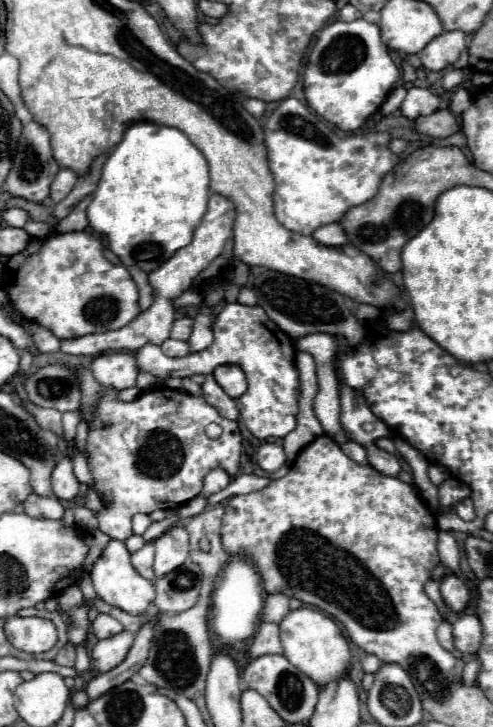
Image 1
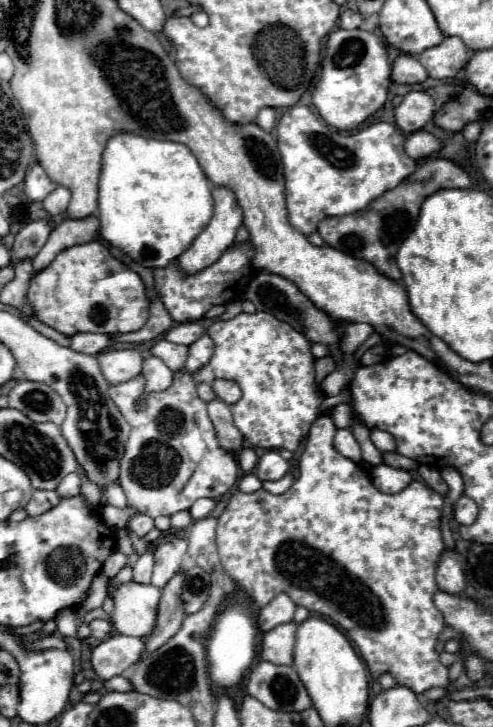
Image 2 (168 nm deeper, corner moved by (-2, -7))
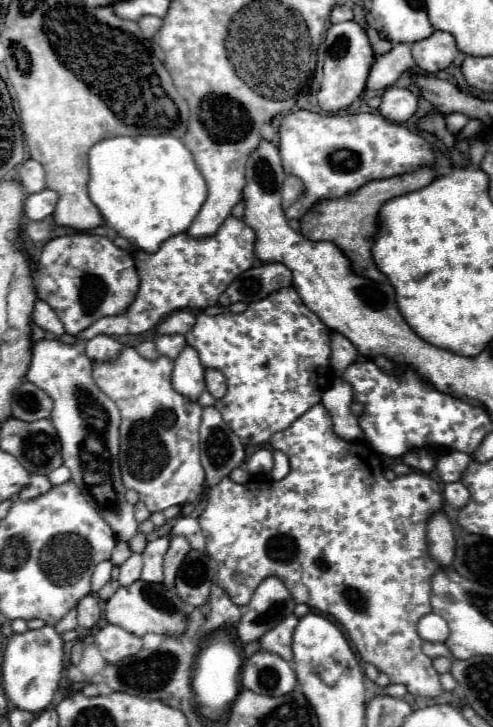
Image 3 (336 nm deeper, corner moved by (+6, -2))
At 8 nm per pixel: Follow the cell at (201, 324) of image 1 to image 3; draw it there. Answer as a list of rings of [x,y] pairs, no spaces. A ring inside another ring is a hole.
[[[186,347],[176,357],[172,371],[172,387],[190,401],[198,401],[198,397],[206,391],[204,367],[198,359],[198,353],[192,347]]]

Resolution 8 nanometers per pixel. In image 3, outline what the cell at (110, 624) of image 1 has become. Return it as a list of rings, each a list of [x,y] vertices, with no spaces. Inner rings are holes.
[[[84,595],[80,601],[78,601],[78,625],[84,627],[84,629],[92,629],[96,625],[96,621],[100,619],[100,603],[98,603],[98,597],[96,595]]]

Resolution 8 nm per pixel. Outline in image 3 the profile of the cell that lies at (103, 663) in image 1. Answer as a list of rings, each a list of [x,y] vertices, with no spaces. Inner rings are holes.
[[[108,623],[100,631],[96,631],[94,641],[96,641],[98,649],[102,651],[102,657],[108,663],[118,663],[126,657],[132,657],[134,653],[138,653],[142,649],[140,637],[136,637],[112,623]]]

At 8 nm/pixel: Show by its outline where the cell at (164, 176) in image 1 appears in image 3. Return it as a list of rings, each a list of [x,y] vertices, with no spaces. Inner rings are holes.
[[[172,135],[104,139],[90,149],[88,167],[88,195],[104,215],[106,225],[146,253],[156,253],[162,241],[184,233],[206,201],[206,181],[194,157]]]

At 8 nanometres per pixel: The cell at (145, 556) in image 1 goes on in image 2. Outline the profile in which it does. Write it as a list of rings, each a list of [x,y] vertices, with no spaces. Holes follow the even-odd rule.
[[[144,552],[138,556],[136,564],[134,564],[134,582],[140,582],[140,584],[150,584],[150,578],[152,578],[152,568],[154,568],[154,556],[152,552]]]

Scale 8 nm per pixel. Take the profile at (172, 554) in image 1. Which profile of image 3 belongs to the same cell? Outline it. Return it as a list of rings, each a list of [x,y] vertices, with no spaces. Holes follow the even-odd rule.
[[[158,537],[154,541],[150,541],[142,553],[144,559],[144,569],[142,569],[142,581],[148,583],[164,583],[164,575],[162,575],[162,559],[164,553],[168,549],[168,537]]]

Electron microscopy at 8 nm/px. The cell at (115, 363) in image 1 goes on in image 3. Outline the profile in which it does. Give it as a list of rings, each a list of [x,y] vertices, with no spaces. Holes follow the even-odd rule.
[[[96,335],[86,343],[86,355],[92,361],[108,361],[108,359],[114,359],[122,351],[122,347],[124,345],[120,345],[108,335]]]

